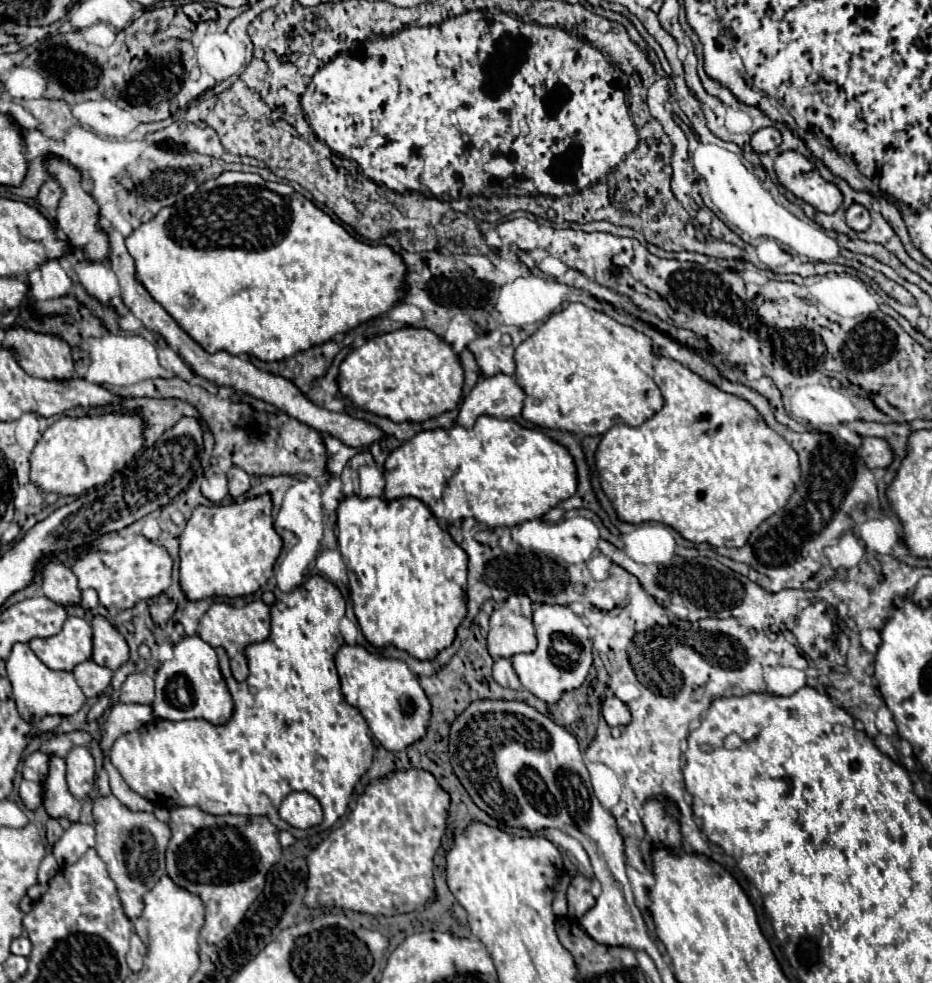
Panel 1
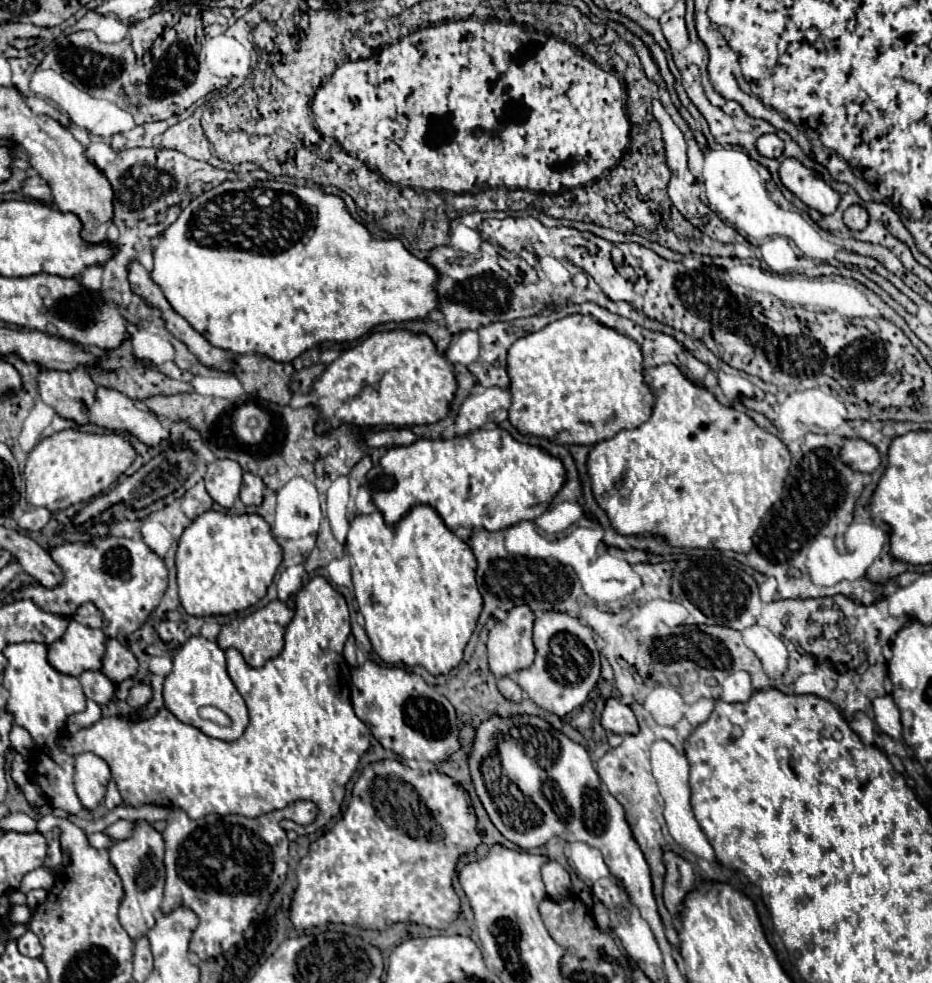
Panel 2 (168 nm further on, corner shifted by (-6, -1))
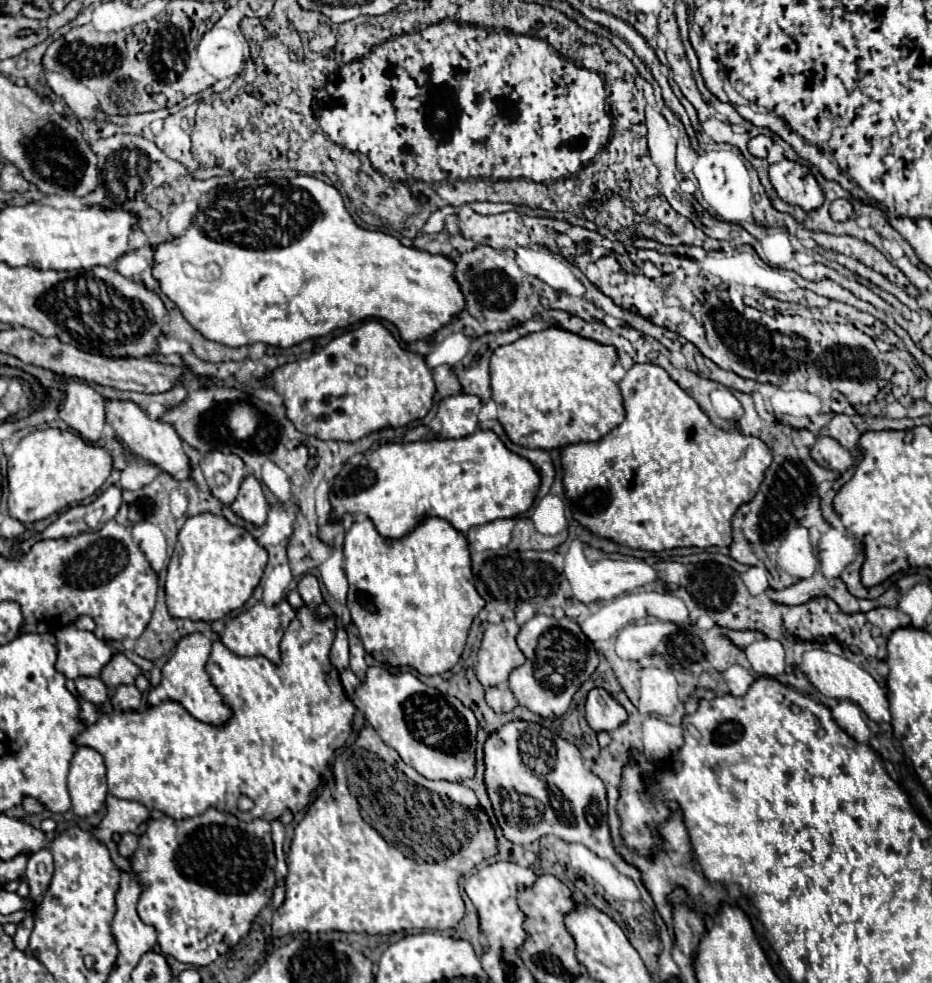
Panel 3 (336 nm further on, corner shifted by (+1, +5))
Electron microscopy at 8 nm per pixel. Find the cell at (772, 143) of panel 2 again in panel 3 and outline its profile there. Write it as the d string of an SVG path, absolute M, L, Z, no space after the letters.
M755 136L749 140L749 152L757 158L767 158L767 150L773 146L773 140L769 136Z

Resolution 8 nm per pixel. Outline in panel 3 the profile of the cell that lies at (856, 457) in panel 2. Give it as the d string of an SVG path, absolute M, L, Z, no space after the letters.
M829 436L817 438L817 442L811 446L811 452L817 464L835 472L845 472L855 464L855 456L847 448L843 448L835 438Z

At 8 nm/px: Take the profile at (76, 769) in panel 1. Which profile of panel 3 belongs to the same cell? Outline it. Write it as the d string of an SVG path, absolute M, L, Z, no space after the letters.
M81 746L71 760L67 786L77 816L89 816L101 810L107 796L103 756L93 748Z

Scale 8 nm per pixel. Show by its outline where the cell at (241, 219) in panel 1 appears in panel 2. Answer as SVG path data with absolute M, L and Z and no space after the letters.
M266 180L264 188L250 186L248 182L222 182L220 186L204 192L196 200L192 200L180 214L180 218L168 226L162 234L162 242L154 248L154 270L152 280L162 288L170 306L190 322L190 326L200 332L212 346L230 350L234 354L264 354L276 362L292 362L302 352L310 350L320 342L352 342L370 332L374 326L384 322L408 322L408 320L424 320L432 310L438 308L438 270L428 262L412 256L404 244L396 238L392 240L376 240L370 232L356 222L344 200L340 196L324 194L316 188L298 188L294 184L280 184L276 180Z

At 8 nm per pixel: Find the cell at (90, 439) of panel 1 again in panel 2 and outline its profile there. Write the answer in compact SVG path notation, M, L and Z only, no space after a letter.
M62 430L40 440L30 452L24 468L26 500L32 508L48 508L52 514L72 504L86 502L112 484L134 462L134 448L118 434L86 434L80 430Z

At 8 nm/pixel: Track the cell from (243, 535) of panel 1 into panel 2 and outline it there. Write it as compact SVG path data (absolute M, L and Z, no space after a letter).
M208 510L184 530L178 552L178 594L190 616L224 616L242 612L264 598L282 562L282 548L258 514L230 516Z

